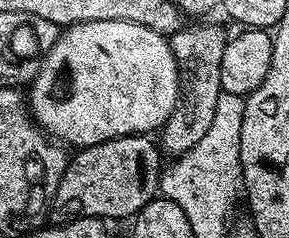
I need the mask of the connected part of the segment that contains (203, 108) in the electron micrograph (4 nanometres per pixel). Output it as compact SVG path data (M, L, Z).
M195 22L191 28L183 26L169 40L169 45L173 51L173 57L177 63L177 74L181 78L181 93L177 95L177 105L167 118L167 122L159 129L159 144L166 153L170 152L170 157L176 158L182 156L203 134L207 134L207 129L211 126L211 118L215 118L215 105L219 103L219 94L221 93L221 75L223 74L223 50L227 43L227 35L217 24L205 24L209 22Z

